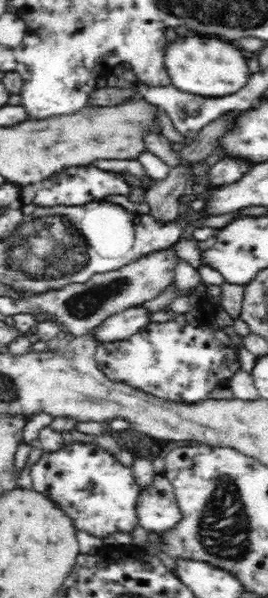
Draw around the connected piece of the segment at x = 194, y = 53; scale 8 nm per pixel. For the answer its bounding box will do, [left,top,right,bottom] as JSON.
[164,37,252,98]

